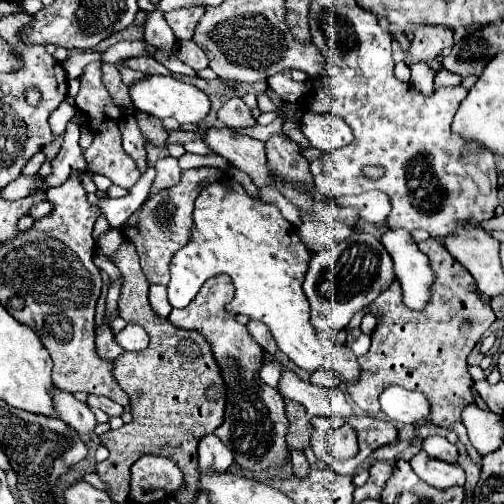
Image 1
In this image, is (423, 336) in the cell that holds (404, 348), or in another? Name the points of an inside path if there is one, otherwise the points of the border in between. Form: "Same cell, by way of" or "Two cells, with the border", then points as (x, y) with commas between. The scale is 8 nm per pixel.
Same cell, by way of (411, 337)

